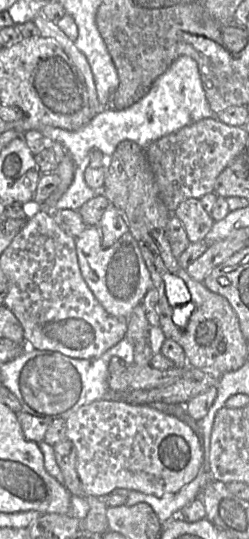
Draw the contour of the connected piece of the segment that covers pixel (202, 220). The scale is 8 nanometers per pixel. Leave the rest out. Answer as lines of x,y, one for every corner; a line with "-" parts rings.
189,198
179,204
174,214
182,222
191,243
202,241
214,220
203,208
200,199

